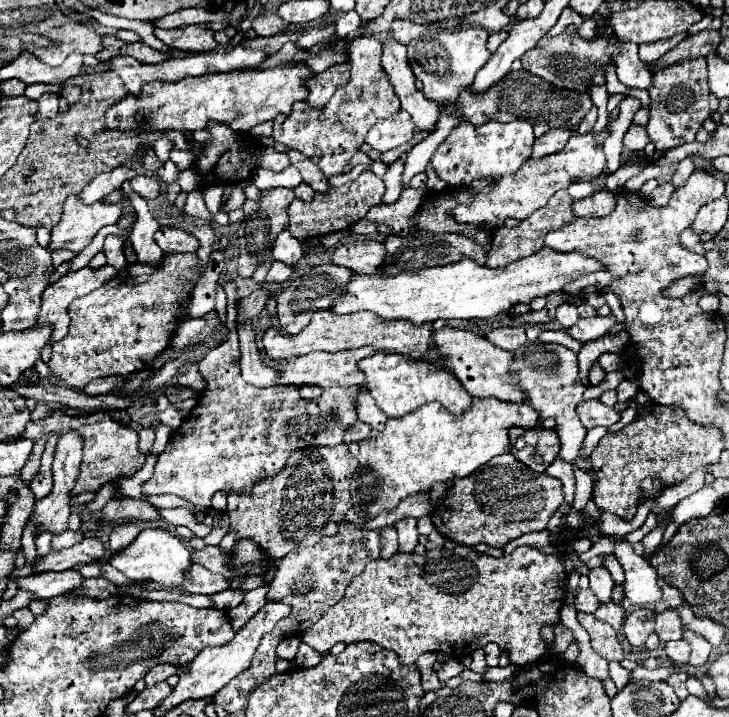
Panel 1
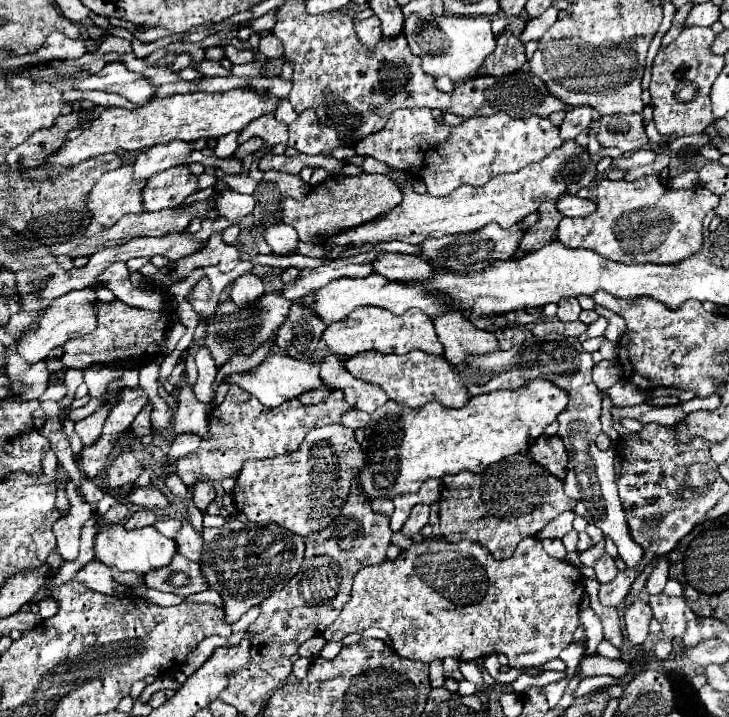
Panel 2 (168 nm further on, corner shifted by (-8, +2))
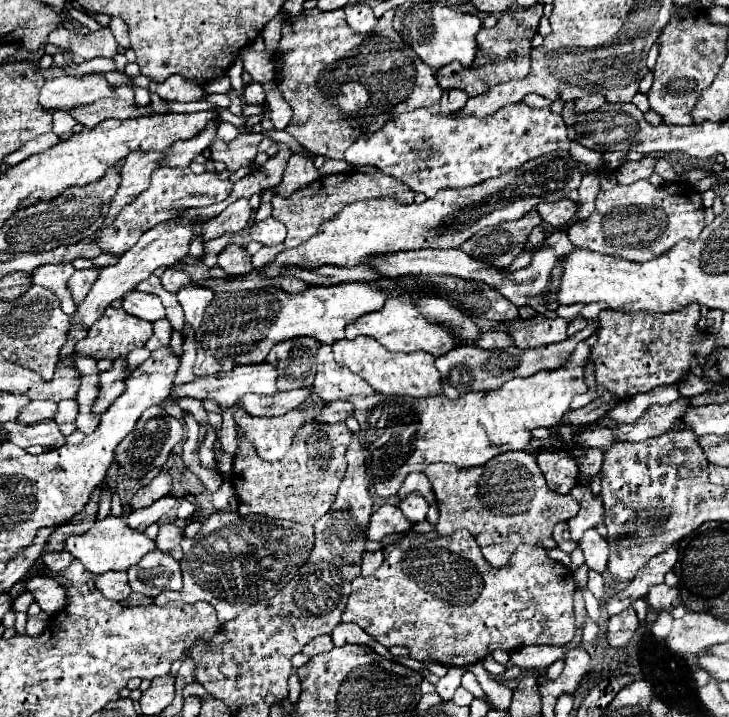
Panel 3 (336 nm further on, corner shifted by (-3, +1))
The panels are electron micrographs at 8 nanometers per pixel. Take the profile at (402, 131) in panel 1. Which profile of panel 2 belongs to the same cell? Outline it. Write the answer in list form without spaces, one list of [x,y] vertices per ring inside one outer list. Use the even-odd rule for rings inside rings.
[[[423,107],[395,111],[379,133],[357,141],[355,153],[373,157],[391,169],[409,171],[411,175],[415,171],[425,181],[427,191],[441,197],[461,185],[481,187],[497,175],[515,173],[525,165],[543,159],[561,143],[565,143],[565,139],[561,139],[559,127],[537,115],[531,115],[529,119],[511,119],[503,113],[469,117],[455,127],[435,123],[431,109]]]

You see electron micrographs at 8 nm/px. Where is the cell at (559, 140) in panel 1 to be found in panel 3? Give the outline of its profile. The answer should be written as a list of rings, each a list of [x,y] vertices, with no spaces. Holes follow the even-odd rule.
[[[590,94],[590,96],[580,98],[580,100],[574,102],[574,112],[578,112],[578,114],[586,114],[586,112],[592,112],[592,110],[600,108],[604,102],[606,102],[604,96],[600,96],[600,94]]]

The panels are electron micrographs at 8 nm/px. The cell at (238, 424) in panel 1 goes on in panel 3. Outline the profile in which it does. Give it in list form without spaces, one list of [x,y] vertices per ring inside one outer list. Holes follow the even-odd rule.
[[[316,402],[316,404],[308,404],[308,406],[304,404],[282,416],[270,416],[270,418],[268,416],[252,416],[242,406],[234,406],[234,408],[236,408],[234,420],[236,420],[236,428],[238,428],[238,442],[250,440],[254,444],[254,450],[258,452],[258,458],[274,462],[274,460],[282,460],[282,456],[286,456],[298,428],[302,428],[302,424],[306,424],[310,420],[316,420],[318,412],[322,412],[322,408],[326,408],[326,402]]]

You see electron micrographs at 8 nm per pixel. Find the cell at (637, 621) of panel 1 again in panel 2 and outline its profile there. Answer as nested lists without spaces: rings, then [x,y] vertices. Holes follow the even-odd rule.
[[[637,599],[637,601],[629,603],[625,607],[625,611],[623,611],[623,631],[625,631],[625,637],[631,643],[641,645],[647,639],[651,617],[653,617],[651,615],[651,607],[643,599]]]

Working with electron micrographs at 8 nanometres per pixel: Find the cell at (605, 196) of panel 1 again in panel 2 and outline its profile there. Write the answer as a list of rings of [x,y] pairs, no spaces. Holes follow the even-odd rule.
[[[565,195],[557,201],[557,209],[563,211],[565,217],[587,217],[595,211],[595,203],[589,199],[581,199],[577,195]]]

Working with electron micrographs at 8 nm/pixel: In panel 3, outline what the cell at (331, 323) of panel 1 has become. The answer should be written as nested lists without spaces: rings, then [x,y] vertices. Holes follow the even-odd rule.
[[[388,296],[386,304],[382,310],[378,312],[370,312],[366,316],[360,316],[358,320],[352,320],[346,326],[346,338],[354,340],[356,336],[366,334],[376,338],[384,348],[388,348],[390,352],[416,352],[416,350],[424,350],[430,352],[432,356],[444,356],[446,352],[450,352],[456,344],[450,338],[450,332],[434,322],[428,322],[412,304],[412,300],[408,296]]]

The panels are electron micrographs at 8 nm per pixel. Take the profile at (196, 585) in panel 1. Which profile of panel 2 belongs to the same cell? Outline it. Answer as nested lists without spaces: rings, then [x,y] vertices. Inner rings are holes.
[[[175,555],[169,565],[151,569],[143,575],[145,585],[157,591],[177,593],[177,595],[191,595],[201,593],[207,589],[203,583],[203,575],[199,575],[199,565]]]

